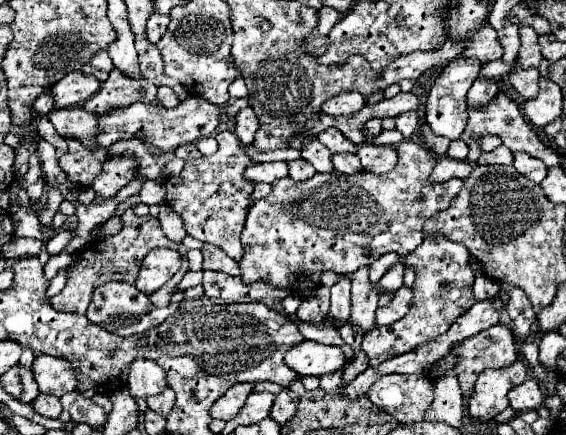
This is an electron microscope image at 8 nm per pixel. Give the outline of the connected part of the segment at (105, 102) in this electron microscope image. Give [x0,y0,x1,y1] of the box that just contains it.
[83,68,157,114]

